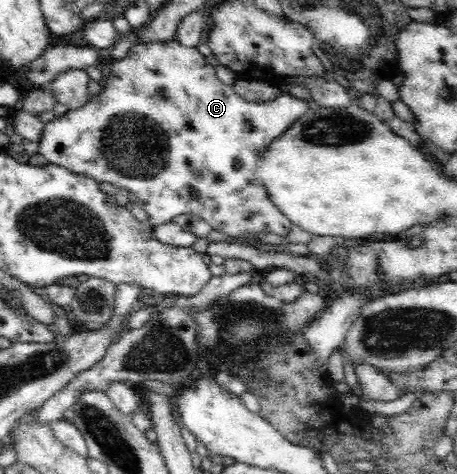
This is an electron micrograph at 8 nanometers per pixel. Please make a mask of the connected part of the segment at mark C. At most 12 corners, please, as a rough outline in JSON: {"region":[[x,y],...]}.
{"region":[[134,44],[45,123],[48,163],[258,242],[259,156],[307,112],[197,48]]}

